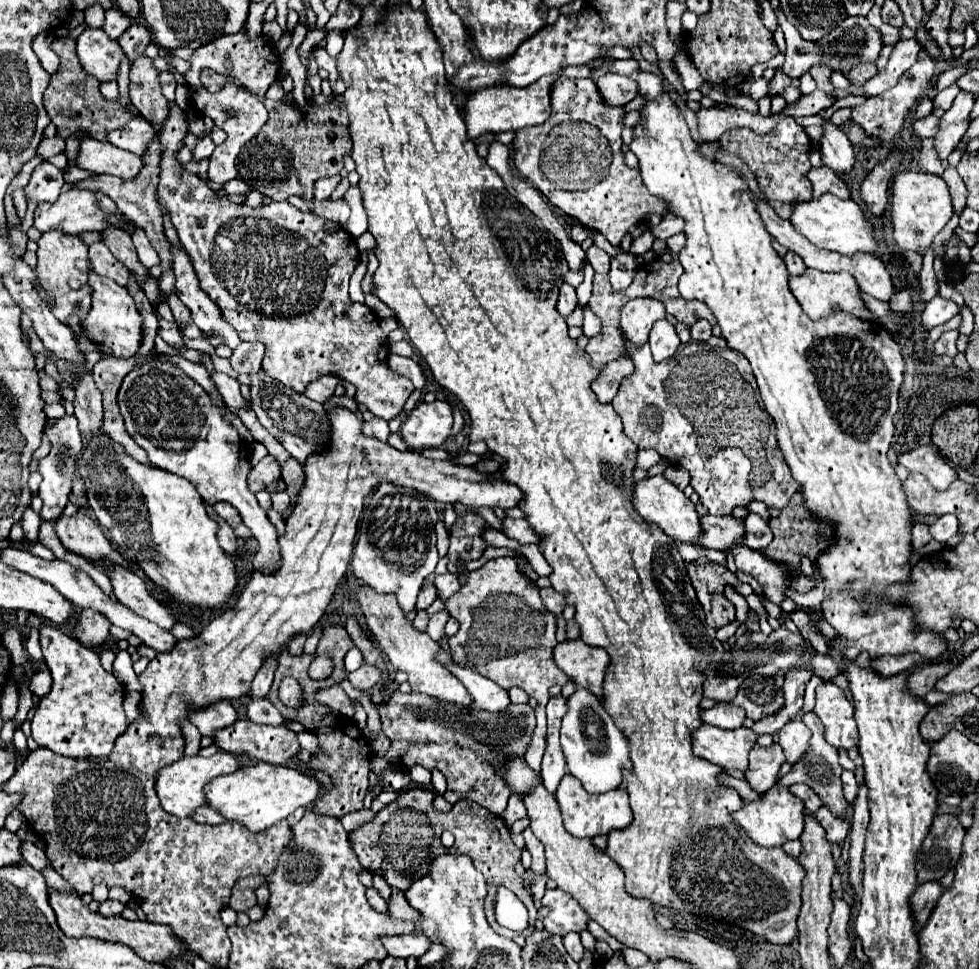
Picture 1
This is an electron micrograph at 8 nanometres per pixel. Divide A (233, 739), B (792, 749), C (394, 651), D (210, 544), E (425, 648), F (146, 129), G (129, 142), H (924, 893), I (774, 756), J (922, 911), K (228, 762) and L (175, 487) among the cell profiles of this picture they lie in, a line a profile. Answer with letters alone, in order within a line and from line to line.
A
B
C E
D L
F G
H J
I
K

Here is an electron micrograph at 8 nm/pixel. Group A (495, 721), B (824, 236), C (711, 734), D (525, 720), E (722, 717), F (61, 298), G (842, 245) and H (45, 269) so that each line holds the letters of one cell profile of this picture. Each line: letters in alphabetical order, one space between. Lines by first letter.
A D
B G
C
E
F H

